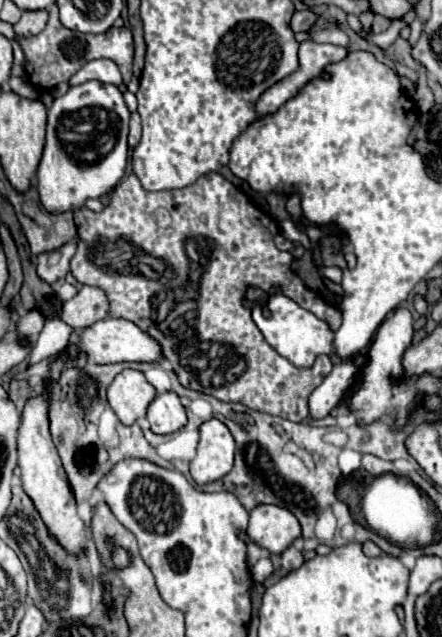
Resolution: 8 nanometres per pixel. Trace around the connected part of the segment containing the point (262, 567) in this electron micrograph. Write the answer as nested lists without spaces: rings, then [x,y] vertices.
[[[261,558],[261,560],[251,568],[251,574],[253,574],[253,580],[255,580],[255,582],[263,582],[271,572],[273,572],[273,564],[271,564],[269,558]]]

